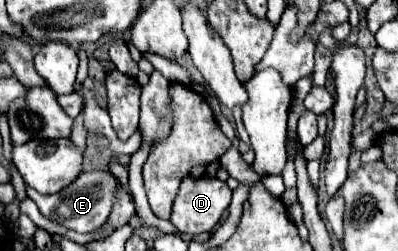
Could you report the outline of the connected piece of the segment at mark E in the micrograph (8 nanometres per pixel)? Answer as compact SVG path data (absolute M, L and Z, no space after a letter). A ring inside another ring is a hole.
M91 170L91 172L81 172L73 184L69 184L65 190L61 190L57 194L43 196L43 194L35 192L33 188L27 188L27 196L37 204L39 212L45 218L49 218L51 222L55 222L63 228L75 230L75 232L91 232L95 228L99 228L109 218L115 188L119 188L119 182L115 180L113 174Z

